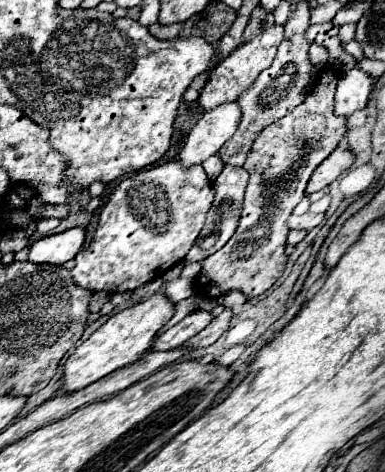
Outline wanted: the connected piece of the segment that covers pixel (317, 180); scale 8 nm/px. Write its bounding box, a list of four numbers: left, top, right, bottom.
[306,149,354,193]

